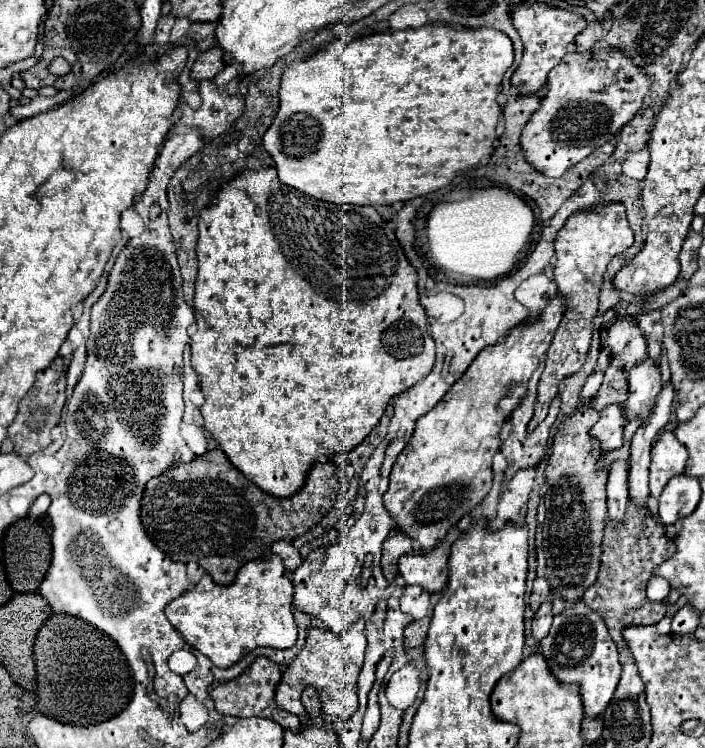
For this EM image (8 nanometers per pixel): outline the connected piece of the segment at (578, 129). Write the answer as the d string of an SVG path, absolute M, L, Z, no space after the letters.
M620 48L566 54L548 74L548 90L540 108L522 130L526 160L546 176L562 176L594 148L612 140L640 110L650 78Z

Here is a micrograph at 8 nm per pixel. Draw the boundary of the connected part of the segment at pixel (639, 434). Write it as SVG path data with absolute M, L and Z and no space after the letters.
M672 384L664 386L662 392L656 398L656 408L650 414L650 418L642 424L642 428L636 430L630 446L630 470L628 470L628 490L630 490L630 502L636 508L648 506L648 468L650 468L650 448L656 438L656 434L668 424L670 408L672 408L674 388Z

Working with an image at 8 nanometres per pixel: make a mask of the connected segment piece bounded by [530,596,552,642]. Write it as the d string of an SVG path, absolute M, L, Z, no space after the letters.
M552 596L538 608L538 612L534 614L532 618L532 636L536 642L540 642L542 638L546 638L546 632L550 630L550 624L552 624L552 610L550 610L550 602L552 602Z

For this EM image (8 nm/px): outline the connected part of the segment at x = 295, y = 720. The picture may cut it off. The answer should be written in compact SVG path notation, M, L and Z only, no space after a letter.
M256 658L250 668L238 678L238 680L228 680L226 684L212 684L210 686L210 696L214 700L214 706L220 714L230 714L238 718L248 718L248 716L262 716L262 718L272 718L276 720L282 728L288 728L292 732L300 730L300 718L296 714L290 714L282 708L276 706L274 702L274 692L280 682L280 668L274 664L270 658Z

